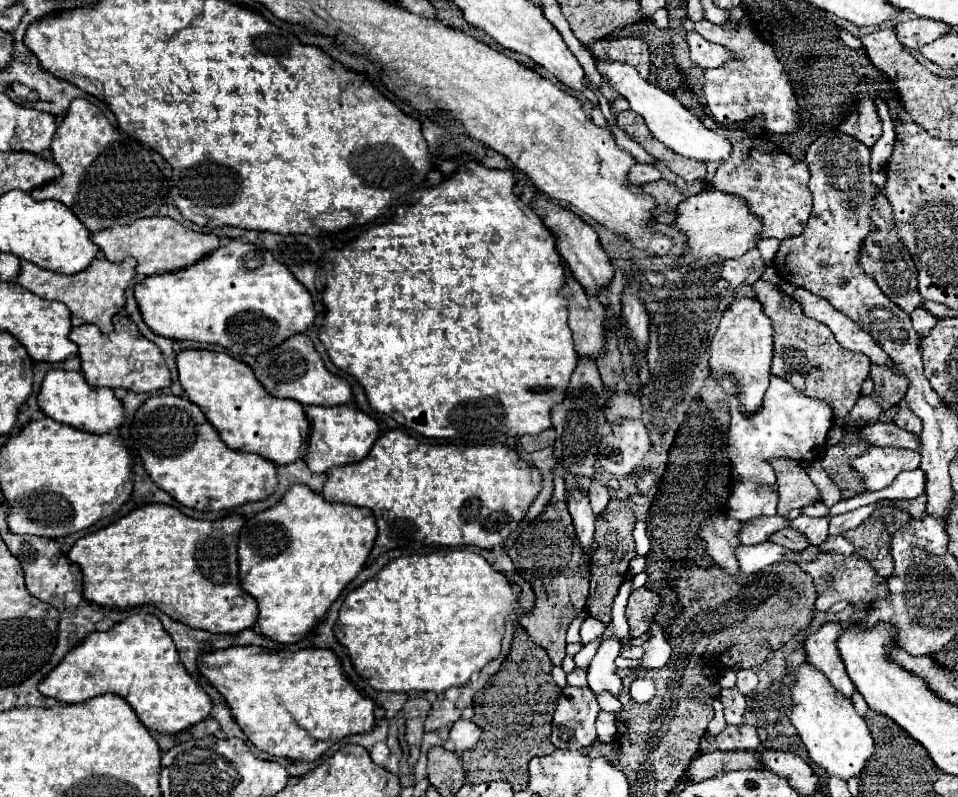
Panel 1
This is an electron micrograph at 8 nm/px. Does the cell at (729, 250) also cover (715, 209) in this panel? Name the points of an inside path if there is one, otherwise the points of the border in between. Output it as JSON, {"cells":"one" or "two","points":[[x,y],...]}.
{"cells":"one","points":[[720,230]]}

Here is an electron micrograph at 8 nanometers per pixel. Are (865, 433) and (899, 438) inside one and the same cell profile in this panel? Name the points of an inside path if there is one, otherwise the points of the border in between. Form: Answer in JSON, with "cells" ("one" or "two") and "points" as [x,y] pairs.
{"cells":"one","points":[[882,438]]}

